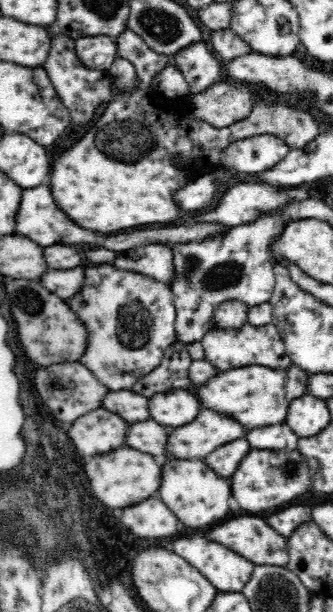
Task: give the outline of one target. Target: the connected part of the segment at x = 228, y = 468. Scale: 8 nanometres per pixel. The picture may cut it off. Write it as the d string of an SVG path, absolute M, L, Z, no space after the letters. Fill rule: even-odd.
M246 437L228 441L207 455L206 463L212 467L220 477L231 477L238 469L240 461L246 458L251 451L249 441Z

